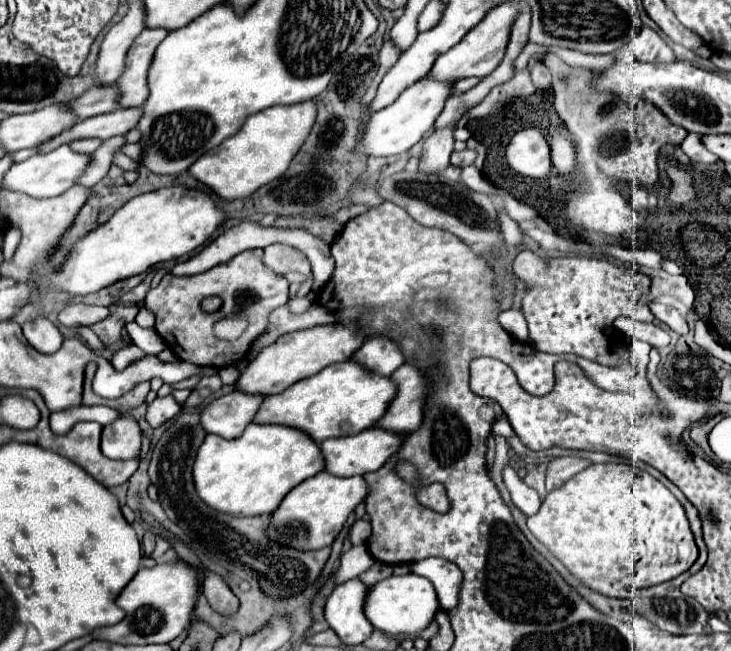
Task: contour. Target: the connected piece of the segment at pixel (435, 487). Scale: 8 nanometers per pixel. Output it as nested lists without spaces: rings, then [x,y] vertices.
[[[433,483],[433,485],[429,485],[429,487],[423,487],[417,497],[419,497],[419,501],[421,501],[425,507],[429,507],[429,509],[433,509],[433,511],[439,511],[439,513],[447,513],[447,511],[449,511],[447,489],[445,489],[445,485],[441,485],[441,483]]]

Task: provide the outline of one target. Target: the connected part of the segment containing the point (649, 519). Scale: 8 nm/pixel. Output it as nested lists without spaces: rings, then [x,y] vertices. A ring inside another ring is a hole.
[[[619,463],[591,465],[591,467],[583,469],[583,471],[579,471],[579,473],[573,475],[569,481],[565,481],[563,487],[551,491],[551,493],[545,497],[541,509],[539,509],[533,517],[527,519],[527,527],[529,527],[529,531],[531,531],[579,581],[583,581],[583,583],[585,583],[587,587],[591,587],[593,591],[603,593],[603,595],[607,595],[607,597],[621,597],[621,599],[627,597],[627,599],[631,599],[631,597],[637,595],[639,589],[645,589],[645,587],[651,587],[651,585],[655,585],[655,583],[663,583],[663,581],[675,579],[677,575],[681,575],[683,571],[687,571],[687,569],[695,563],[695,559],[699,557],[699,549],[697,549],[697,545],[695,545],[693,531],[691,531],[691,527],[689,527],[689,521],[687,521],[687,515],[685,515],[683,505],[677,501],[677,497],[675,497],[663,483],[647,475],[647,473],[641,471],[641,469],[631,469],[631,465],[619,465]]]

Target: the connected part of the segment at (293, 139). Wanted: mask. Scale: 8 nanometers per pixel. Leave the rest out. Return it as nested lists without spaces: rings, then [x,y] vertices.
[[[315,101],[279,105],[255,113],[245,121],[245,125],[235,137],[229,137],[213,151],[203,153],[199,161],[191,165],[191,175],[195,175],[201,183],[211,187],[219,197],[227,201],[247,197],[259,187],[267,185],[269,181],[279,179],[287,171],[289,163],[299,153],[301,145],[311,133],[315,113],[317,113]]]

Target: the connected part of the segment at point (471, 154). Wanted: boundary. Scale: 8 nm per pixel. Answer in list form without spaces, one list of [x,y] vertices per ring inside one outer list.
[[[471,149],[455,151],[455,153],[451,155],[451,165],[453,165],[453,167],[467,167],[467,165],[471,165],[473,161],[475,161],[475,151],[471,151]]]

